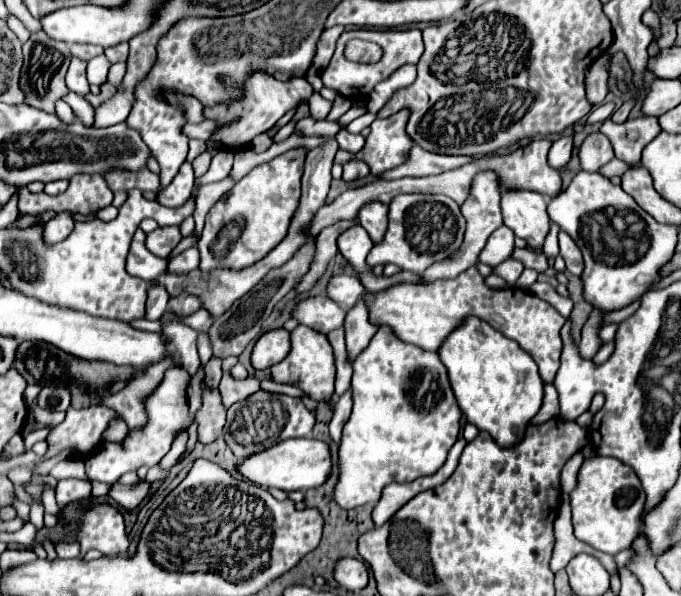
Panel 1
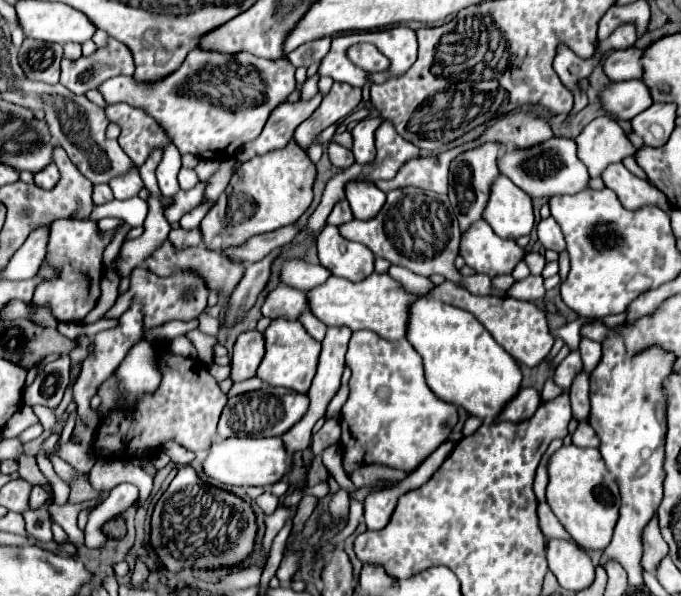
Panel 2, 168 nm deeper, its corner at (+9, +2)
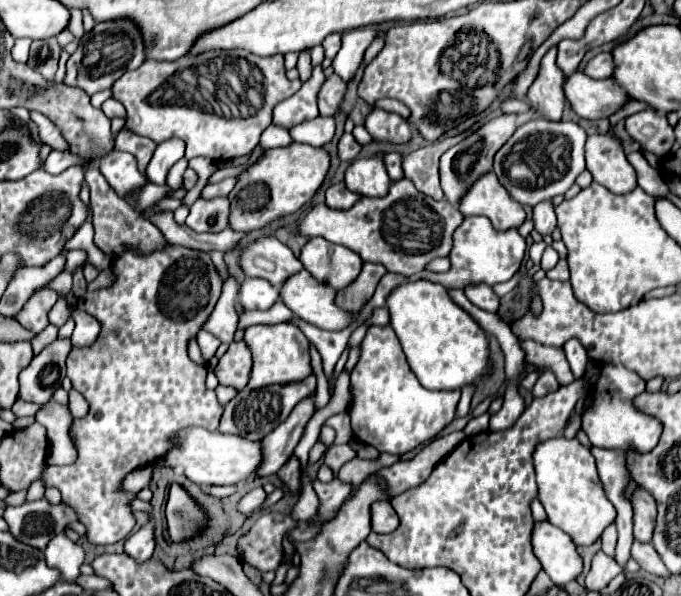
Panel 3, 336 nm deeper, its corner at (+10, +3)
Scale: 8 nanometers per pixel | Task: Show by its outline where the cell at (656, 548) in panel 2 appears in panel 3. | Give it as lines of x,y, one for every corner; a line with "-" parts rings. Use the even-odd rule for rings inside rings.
637,488
635,498
633,498
633,534
635,540
639,542
651,542
653,532
655,532
655,518
657,518
657,506
653,502
653,496
645,492
643,488

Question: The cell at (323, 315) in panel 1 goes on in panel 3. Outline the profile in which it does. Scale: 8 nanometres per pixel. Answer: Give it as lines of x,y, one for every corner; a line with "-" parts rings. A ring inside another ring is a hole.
247,278
241,284
239,302
247,310
269,310
281,298
281,288
261,278

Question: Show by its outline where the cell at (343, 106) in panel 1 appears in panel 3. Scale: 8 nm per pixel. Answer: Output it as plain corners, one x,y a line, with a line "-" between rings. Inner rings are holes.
291,144
287,148
267,150
255,164
251,164
237,176
237,184
229,194
229,226
237,232
251,232
265,228
277,218
297,212
313,198
327,170
329,154
323,148
313,148
309,144

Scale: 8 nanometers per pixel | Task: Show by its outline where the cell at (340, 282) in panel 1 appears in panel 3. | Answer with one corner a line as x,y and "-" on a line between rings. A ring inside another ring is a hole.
269,236
243,250
241,268
251,278
263,278
273,286
283,286
287,278
303,270
303,264
285,244

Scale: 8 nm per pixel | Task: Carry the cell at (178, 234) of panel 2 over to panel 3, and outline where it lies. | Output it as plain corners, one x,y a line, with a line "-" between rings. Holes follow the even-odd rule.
215,198
215,200
197,200
191,206
191,212
187,216
187,226
195,232
219,232
227,228
227,216
229,216
229,200
227,198

